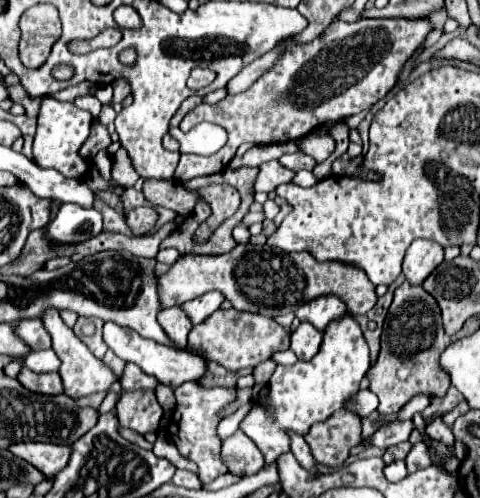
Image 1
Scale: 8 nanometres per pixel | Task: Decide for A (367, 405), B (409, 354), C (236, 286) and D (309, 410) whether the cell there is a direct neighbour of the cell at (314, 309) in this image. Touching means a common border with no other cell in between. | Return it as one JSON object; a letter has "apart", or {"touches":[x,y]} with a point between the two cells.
{"A":"apart","B":"apart","C":{"touches":[325,295]},"D":{"touches":[333,321]}}

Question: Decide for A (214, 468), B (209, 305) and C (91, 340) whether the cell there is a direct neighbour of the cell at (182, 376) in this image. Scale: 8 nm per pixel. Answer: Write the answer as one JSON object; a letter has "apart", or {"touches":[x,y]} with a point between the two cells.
{"A":{"touches":[188,381]},"B":"apart","C":{"touches":[104,342]}}

